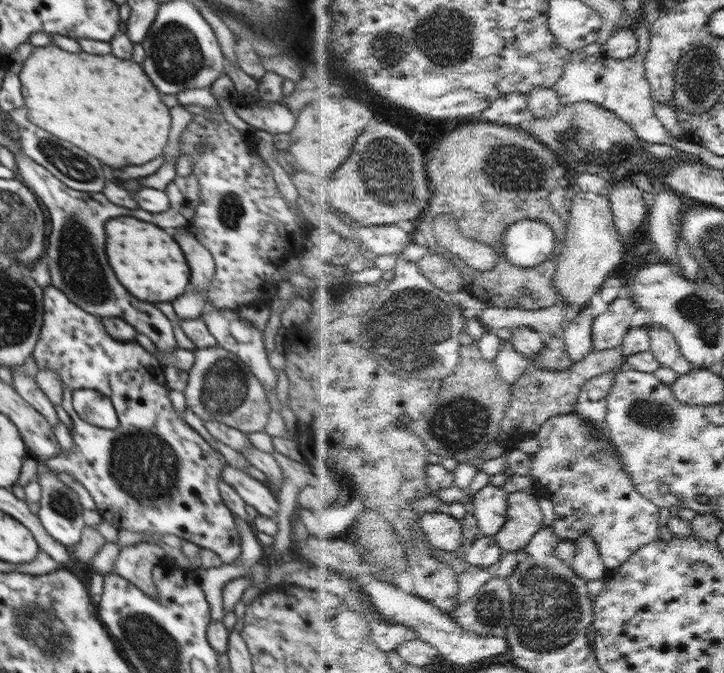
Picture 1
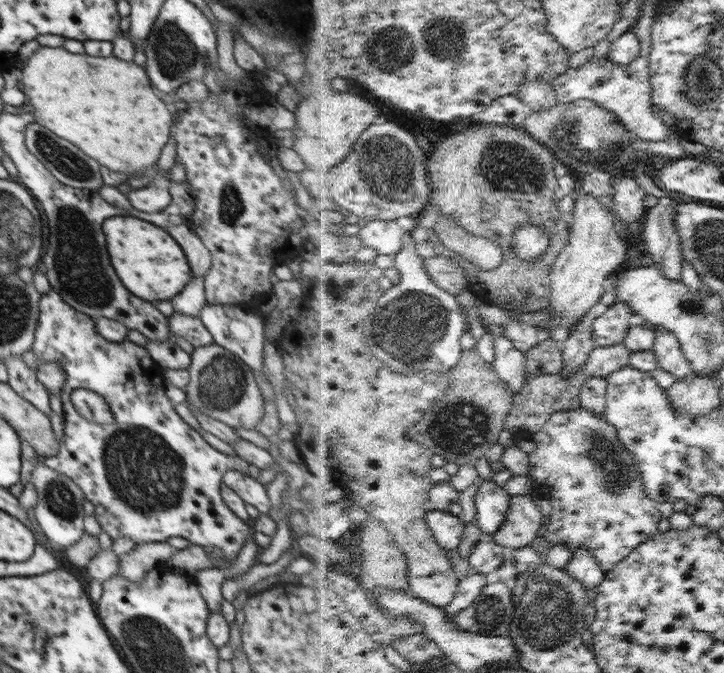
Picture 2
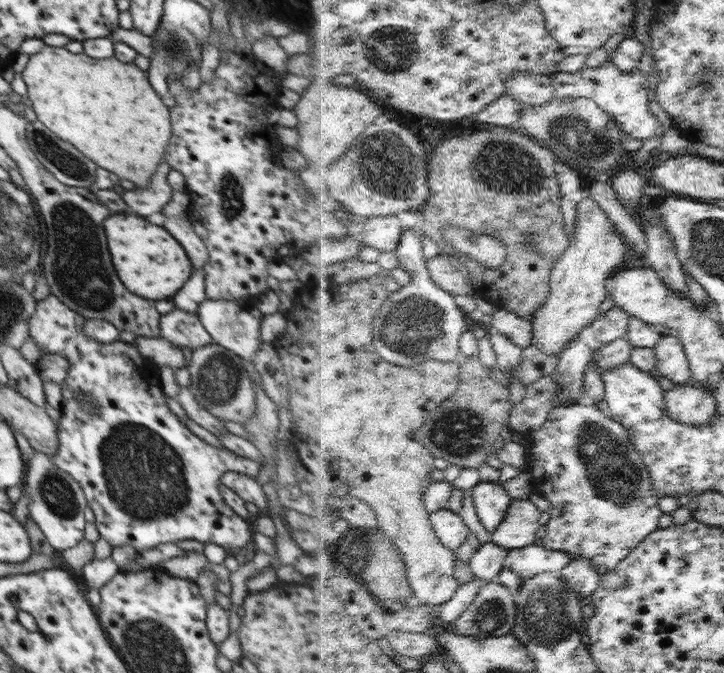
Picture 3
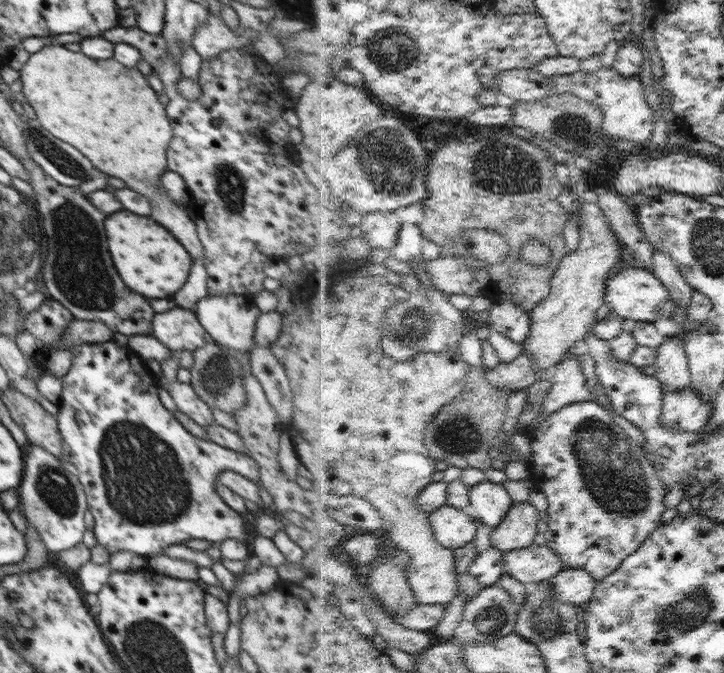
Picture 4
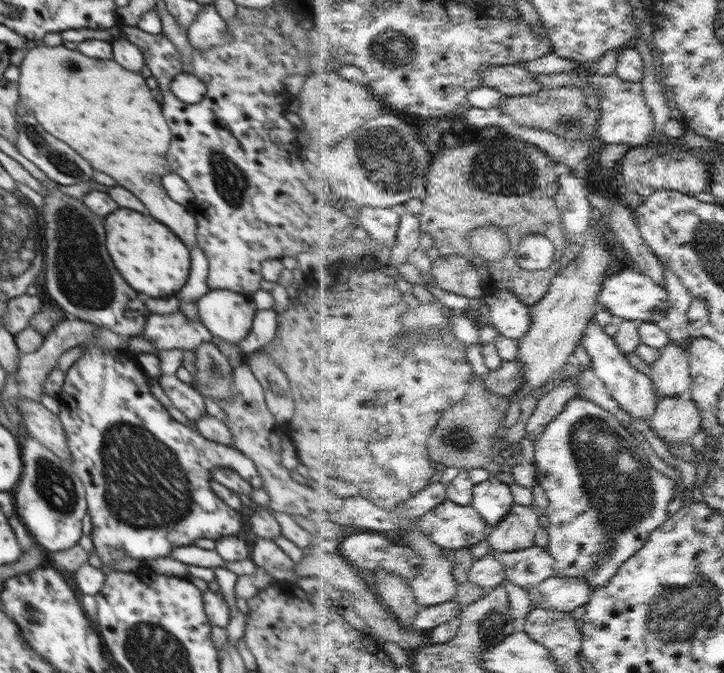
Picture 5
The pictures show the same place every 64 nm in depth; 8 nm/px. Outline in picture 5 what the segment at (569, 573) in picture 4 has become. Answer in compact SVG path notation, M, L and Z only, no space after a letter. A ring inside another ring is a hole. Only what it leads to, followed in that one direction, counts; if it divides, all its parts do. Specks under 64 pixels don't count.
M552 577L532 587L533 604L542 605L548 611L564 611L572 614L572 610L580 606L588 606L595 595L595 588L589 580L576 577Z

